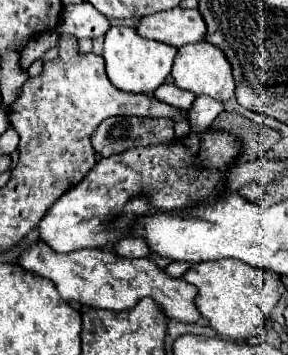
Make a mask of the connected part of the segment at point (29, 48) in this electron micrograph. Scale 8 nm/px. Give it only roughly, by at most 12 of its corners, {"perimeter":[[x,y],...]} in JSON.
{"perimeter":[[56,30],[32,38],[20,56],[28,70],[48,48],[58,44]]}

